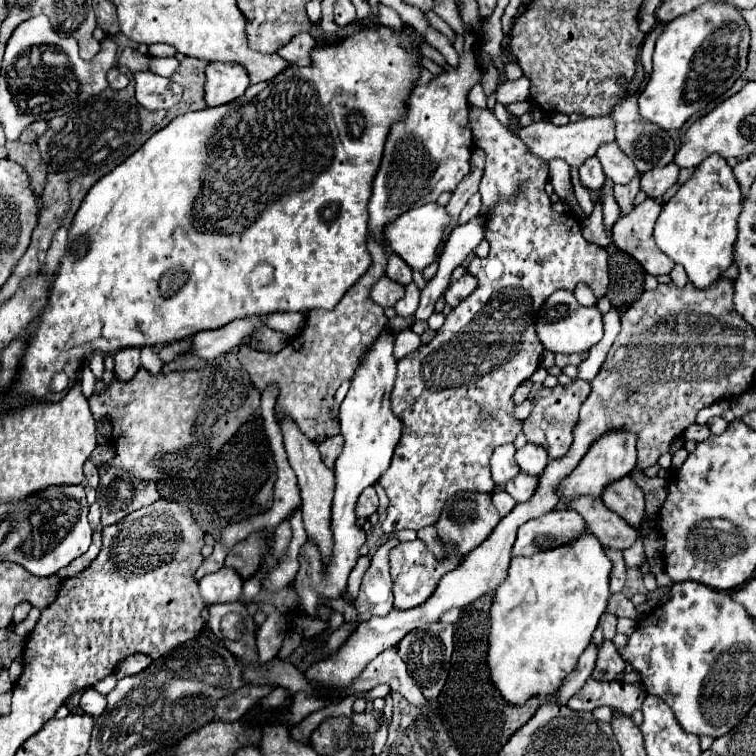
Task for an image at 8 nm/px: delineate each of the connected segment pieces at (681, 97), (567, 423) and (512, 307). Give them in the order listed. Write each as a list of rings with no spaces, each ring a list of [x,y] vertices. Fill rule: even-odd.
[[[703,3],[689,15],[679,15],[677,19],[665,23],[661,35],[655,41],[653,53],[653,73],[645,91],[639,97],[641,117],[659,125],[665,131],[679,129],[691,115],[705,109],[711,101],[721,97],[745,71],[749,53],[749,27],[743,13],[731,3]]]
[[[575,379],[569,385],[555,385],[551,389],[543,387],[535,397],[533,397],[533,411],[531,415],[523,421],[523,433],[527,435],[529,443],[541,445],[551,459],[559,459],[569,451],[571,445],[571,431],[577,425],[579,409],[583,401],[587,399],[591,391],[591,385],[587,381]]]
[[[471,107],[471,129],[473,129],[473,141],[477,147],[481,147],[485,151],[485,169],[483,169],[483,179],[481,179],[481,185],[479,185],[479,193],[481,193],[481,201],[483,201],[483,207],[481,207],[481,213],[485,213],[487,221],[485,221],[485,239],[489,241],[491,249],[489,249],[489,255],[485,259],[479,259],[479,257],[473,257],[467,265],[467,271],[473,271],[473,275],[479,279],[479,287],[467,297],[463,299],[447,317],[445,317],[445,323],[443,327],[435,333],[435,337],[431,339],[431,343],[427,345],[421,345],[415,355],[409,353],[407,357],[403,357],[399,363],[397,363],[397,379],[395,379],[395,385],[393,385],[393,391],[391,391],[391,407],[395,411],[395,415],[401,419],[403,423],[403,433],[401,433],[401,439],[395,447],[395,453],[393,453],[393,461],[391,461],[391,467],[381,475],[379,479],[379,485],[387,491],[387,497],[389,497],[389,509],[387,509],[387,517],[381,521],[381,529],[383,533],[391,533],[391,531],[401,531],[401,529],[423,529],[427,525],[433,525],[437,519],[439,519],[439,513],[445,505],[445,501],[459,493],[459,491],[477,491],[477,493],[491,493],[495,483],[491,479],[491,471],[489,471],[489,457],[491,453],[495,451],[495,447],[503,445],[503,443],[513,443],[517,433],[521,431],[521,421],[515,421],[513,419],[513,407],[515,403],[511,401],[511,395],[513,391],[523,383],[527,381],[533,371],[539,367],[539,359],[541,359],[541,353],[543,353],[543,347],[537,339],[537,333],[535,333],[535,317],[537,317],[537,311],[539,307],[545,303],[545,299],[559,291],[559,289],[570,289],[574,292],[577,287],[577,283],[589,283],[589,289],[593,291],[593,295],[597,299],[601,299],[607,291],[607,285],[609,285],[609,267],[607,267],[607,251],[595,243],[589,243],[585,241],[585,237],[581,235],[581,225],[579,225],[579,219],[575,219],[571,213],[555,213],[551,209],[551,201],[549,201],[549,195],[545,193],[545,181],[549,177],[547,173],[547,163],[537,159],[535,155],[529,155],[529,149],[525,147],[525,143],[521,143],[521,139],[517,139],[509,129],[505,129],[497,117],[489,111],[489,109],[477,109],[477,107]]]

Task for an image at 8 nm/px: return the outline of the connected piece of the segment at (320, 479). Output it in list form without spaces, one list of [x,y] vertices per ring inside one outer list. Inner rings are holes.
[[[281,419],[279,425],[281,425],[281,431],[283,431],[289,463],[293,467],[295,475],[297,475],[299,489],[301,489],[301,513],[303,513],[305,531],[311,539],[317,541],[319,551],[323,553],[323,557],[329,559],[329,553],[331,553],[331,547],[333,547],[333,535],[331,535],[329,523],[331,523],[331,501],[333,501],[335,475],[333,475],[331,469],[327,469],[321,463],[317,445],[311,439],[305,439],[305,435],[301,435],[301,429],[295,423],[289,423],[289,419]]]

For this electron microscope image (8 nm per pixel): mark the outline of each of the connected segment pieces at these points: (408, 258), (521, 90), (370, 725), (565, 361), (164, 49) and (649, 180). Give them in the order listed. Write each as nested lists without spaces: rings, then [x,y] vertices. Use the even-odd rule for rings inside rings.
[[[429,203],[411,211],[405,211],[399,215],[399,219],[393,219],[391,223],[385,225],[383,229],[383,239],[389,245],[389,249],[399,255],[411,269],[419,269],[423,271],[433,257],[437,255],[437,249],[443,241],[443,229],[445,225],[449,225],[449,215],[445,211],[445,207],[437,205],[437,203]]]
[[[521,77],[517,81],[505,81],[497,89],[497,101],[501,105],[511,105],[515,101],[527,101],[529,99],[529,79]]]
[[[367,701],[365,711],[363,713],[355,713],[351,717],[351,720],[356,725],[365,728],[369,733],[376,732],[379,729],[379,726],[371,713],[372,708],[373,703],[371,701]]]
[[[587,352],[579,355],[561,355],[561,353],[557,353],[555,355],[555,365],[559,367],[559,369],[563,369],[565,365],[579,365],[581,361],[587,358]]]
[[[149,45],[149,55],[151,57],[175,57],[175,47],[171,45]]]
[[[669,163],[667,167],[657,167],[657,169],[651,169],[647,173],[643,173],[641,177],[641,189],[657,199],[661,197],[671,185],[677,183],[677,175],[679,175],[679,167],[675,163]]]

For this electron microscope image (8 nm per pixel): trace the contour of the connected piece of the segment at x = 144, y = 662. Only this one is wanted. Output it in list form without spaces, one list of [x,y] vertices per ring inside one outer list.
[[[137,653],[137,655],[131,655],[131,657],[123,659],[123,661],[117,665],[115,675],[117,675],[117,679],[127,677],[127,675],[137,675],[137,673],[145,671],[145,667],[149,667],[151,663],[153,663],[153,659],[149,659],[149,657],[141,655],[141,653]]]

